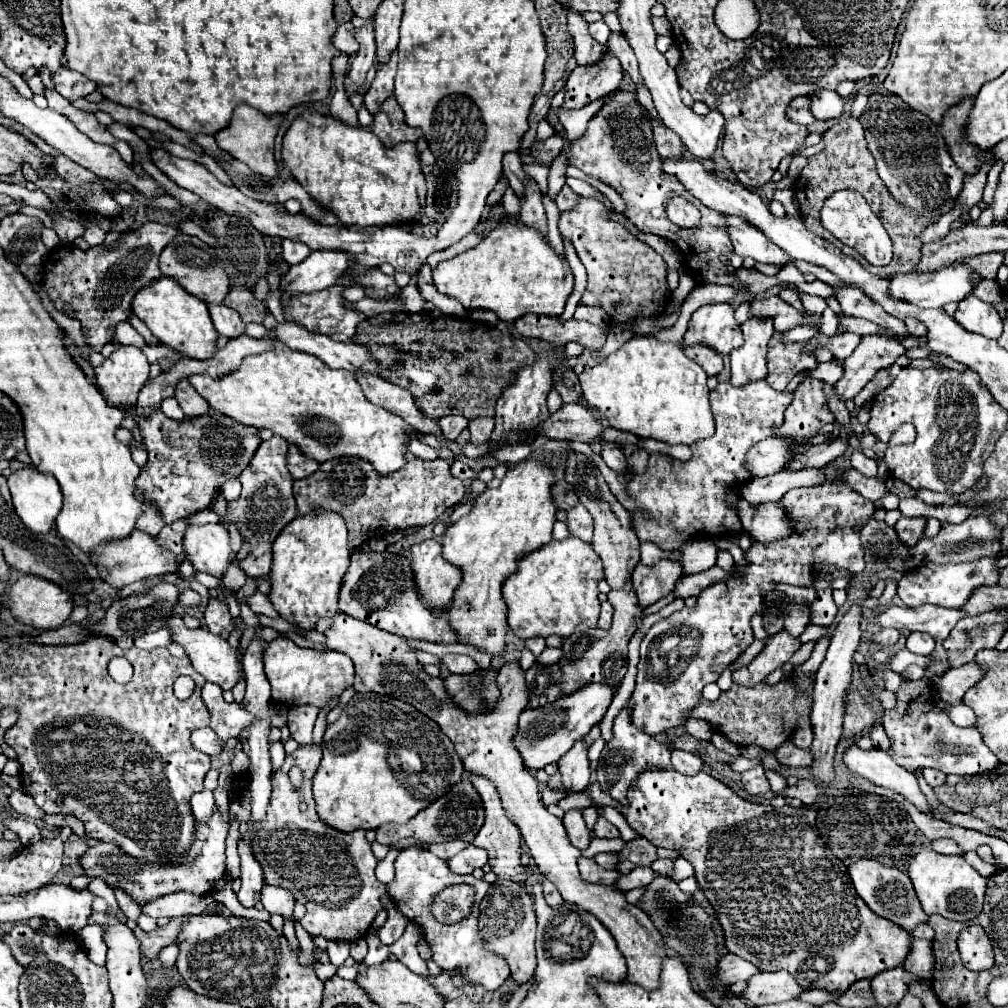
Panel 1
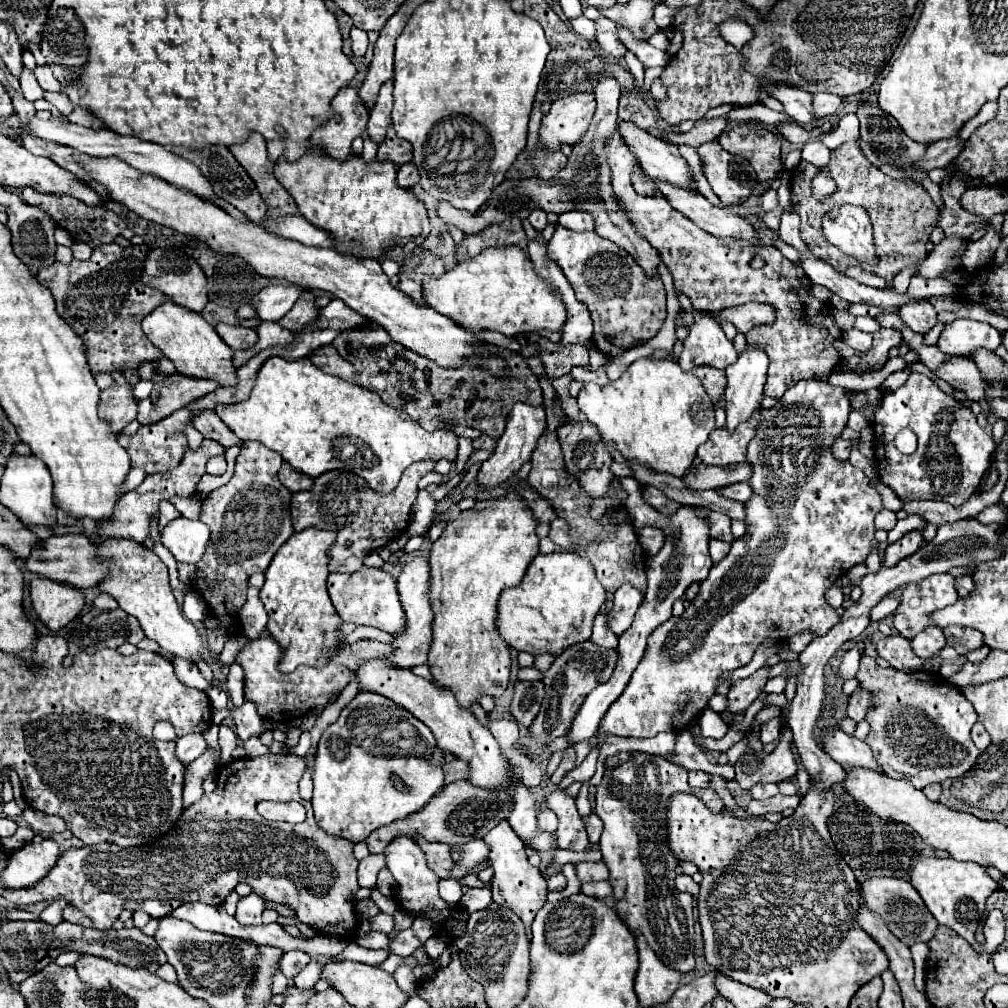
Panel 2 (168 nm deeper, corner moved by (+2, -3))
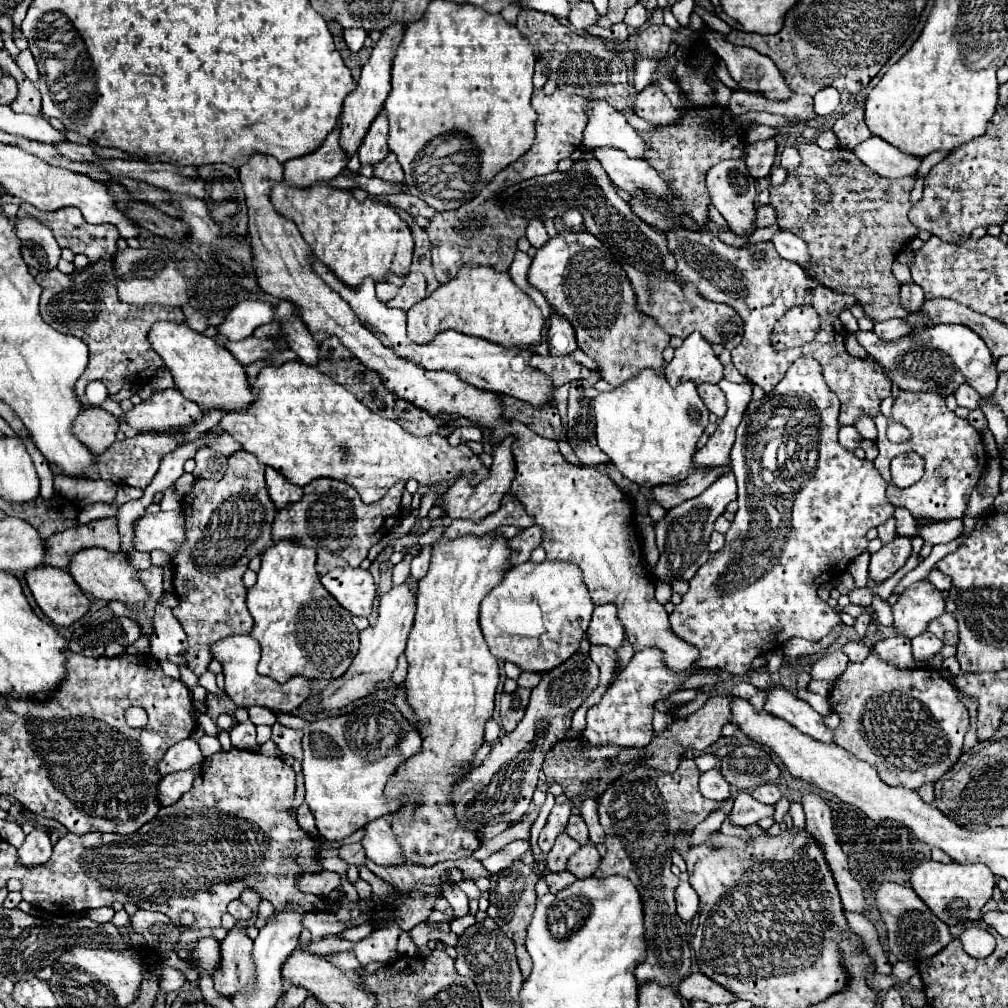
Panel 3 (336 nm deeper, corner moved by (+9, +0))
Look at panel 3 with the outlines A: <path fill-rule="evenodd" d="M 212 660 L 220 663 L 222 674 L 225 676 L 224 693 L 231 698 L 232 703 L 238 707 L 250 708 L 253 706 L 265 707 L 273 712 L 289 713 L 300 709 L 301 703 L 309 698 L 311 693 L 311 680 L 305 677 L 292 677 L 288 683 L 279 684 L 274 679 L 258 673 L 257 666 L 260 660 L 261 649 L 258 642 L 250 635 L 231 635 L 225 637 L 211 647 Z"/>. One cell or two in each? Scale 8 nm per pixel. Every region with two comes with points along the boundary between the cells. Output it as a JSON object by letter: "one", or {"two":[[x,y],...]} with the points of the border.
{"A":"one"}

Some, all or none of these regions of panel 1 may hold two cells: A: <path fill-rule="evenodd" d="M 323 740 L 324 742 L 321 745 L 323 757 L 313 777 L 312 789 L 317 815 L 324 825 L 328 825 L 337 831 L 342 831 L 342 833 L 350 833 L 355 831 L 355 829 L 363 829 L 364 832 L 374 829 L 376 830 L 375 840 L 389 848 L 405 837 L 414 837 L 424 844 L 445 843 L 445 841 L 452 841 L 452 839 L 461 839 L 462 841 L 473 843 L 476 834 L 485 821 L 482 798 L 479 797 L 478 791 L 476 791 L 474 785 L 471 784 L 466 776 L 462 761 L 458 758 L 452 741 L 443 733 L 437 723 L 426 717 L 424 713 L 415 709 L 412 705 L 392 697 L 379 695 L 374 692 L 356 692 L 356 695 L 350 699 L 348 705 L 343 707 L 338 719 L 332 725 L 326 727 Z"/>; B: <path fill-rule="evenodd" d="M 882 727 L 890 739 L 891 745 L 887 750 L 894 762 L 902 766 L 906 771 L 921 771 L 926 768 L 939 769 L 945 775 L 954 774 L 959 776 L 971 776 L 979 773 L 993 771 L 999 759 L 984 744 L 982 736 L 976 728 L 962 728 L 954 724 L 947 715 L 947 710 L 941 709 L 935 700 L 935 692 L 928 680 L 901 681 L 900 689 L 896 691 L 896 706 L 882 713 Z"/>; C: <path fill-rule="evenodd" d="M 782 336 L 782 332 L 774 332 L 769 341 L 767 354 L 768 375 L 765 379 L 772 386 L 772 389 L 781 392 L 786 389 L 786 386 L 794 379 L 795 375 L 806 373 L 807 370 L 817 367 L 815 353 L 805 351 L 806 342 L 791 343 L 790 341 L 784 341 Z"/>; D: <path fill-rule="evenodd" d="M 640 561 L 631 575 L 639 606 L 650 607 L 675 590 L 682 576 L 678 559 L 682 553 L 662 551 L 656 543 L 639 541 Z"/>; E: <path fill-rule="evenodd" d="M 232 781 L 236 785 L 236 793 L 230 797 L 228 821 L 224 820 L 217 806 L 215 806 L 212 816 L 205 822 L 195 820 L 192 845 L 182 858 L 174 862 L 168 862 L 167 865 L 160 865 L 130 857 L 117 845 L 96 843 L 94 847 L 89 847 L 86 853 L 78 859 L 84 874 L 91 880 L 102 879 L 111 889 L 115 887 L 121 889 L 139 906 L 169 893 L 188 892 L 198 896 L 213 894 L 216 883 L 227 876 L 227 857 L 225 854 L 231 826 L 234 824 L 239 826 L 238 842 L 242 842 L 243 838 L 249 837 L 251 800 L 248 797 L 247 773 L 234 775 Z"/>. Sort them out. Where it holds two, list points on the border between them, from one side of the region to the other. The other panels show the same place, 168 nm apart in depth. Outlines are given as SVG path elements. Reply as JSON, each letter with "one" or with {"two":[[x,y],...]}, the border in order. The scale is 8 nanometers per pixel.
{"A":{"two":[[466,776],[405,822],[385,822],[375,829]]},"B":"one","C":"one","D":{"two":[[676,561],[663,557],[651,566],[639,562]]},"E":"one"}

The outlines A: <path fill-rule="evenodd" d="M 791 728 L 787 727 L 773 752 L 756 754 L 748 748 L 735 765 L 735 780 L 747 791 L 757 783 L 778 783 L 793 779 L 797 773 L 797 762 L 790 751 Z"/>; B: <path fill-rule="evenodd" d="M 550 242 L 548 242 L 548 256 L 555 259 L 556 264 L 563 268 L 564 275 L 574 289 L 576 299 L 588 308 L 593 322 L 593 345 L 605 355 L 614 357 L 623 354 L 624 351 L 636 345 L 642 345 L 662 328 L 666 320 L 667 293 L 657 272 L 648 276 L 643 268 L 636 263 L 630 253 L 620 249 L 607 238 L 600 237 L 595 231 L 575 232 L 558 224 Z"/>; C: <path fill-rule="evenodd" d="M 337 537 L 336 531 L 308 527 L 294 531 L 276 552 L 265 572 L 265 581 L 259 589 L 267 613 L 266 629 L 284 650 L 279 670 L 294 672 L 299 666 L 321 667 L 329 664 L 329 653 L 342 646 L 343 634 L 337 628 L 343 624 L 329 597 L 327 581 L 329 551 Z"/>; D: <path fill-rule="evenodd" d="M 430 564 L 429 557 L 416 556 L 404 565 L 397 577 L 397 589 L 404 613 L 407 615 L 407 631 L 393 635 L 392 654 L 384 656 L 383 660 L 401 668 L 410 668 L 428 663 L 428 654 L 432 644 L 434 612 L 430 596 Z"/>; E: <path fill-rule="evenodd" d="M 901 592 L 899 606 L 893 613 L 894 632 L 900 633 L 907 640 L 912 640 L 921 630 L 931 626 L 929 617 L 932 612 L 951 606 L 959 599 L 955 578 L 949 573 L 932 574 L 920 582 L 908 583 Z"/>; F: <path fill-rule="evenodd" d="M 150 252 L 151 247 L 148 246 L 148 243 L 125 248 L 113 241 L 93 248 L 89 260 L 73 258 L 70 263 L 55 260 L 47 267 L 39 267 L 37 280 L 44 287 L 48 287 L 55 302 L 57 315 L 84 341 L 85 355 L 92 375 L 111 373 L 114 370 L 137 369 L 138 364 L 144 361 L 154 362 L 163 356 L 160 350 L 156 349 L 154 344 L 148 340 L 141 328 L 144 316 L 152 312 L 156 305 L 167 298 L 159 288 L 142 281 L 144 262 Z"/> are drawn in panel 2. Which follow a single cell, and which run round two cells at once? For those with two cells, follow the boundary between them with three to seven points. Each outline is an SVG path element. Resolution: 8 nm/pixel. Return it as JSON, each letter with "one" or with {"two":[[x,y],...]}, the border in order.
{"A":"one","B":"one","C":"one","D":"one","E":"one","F":"one"}

